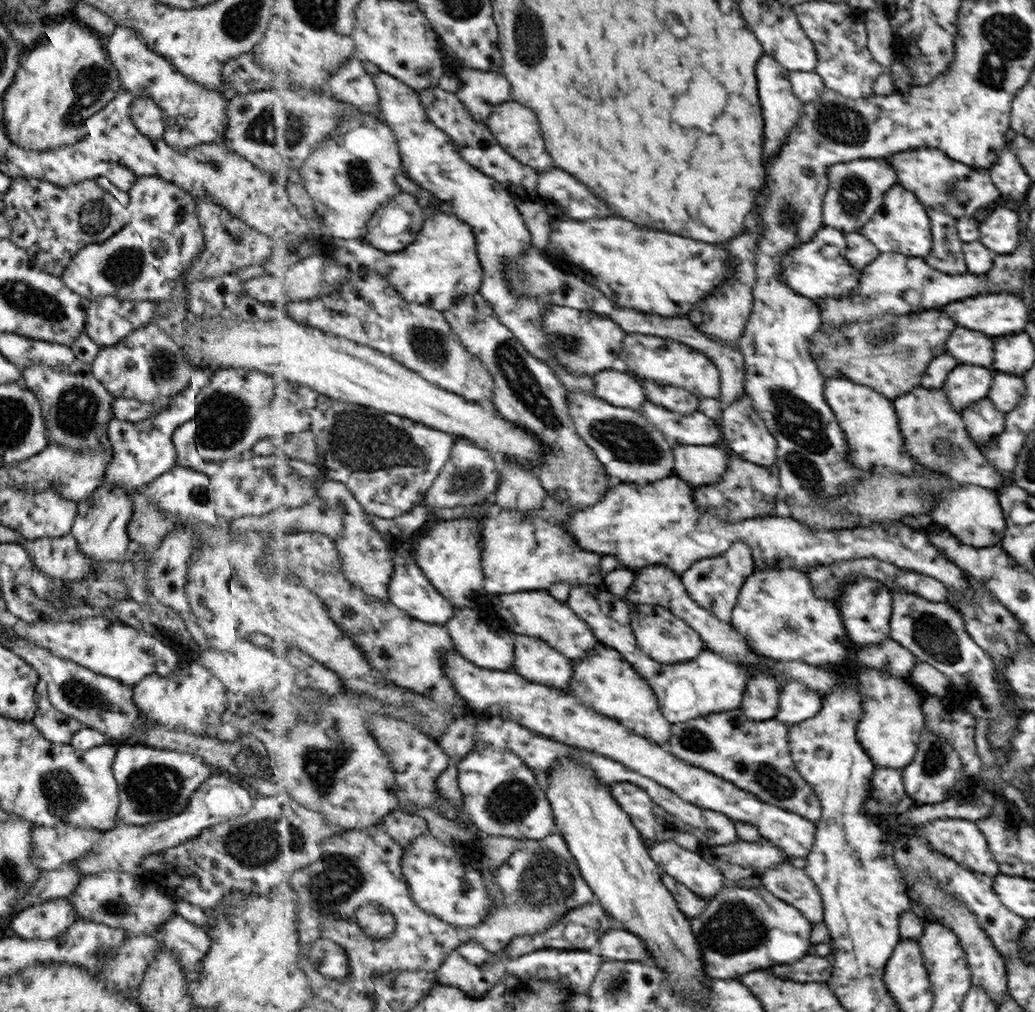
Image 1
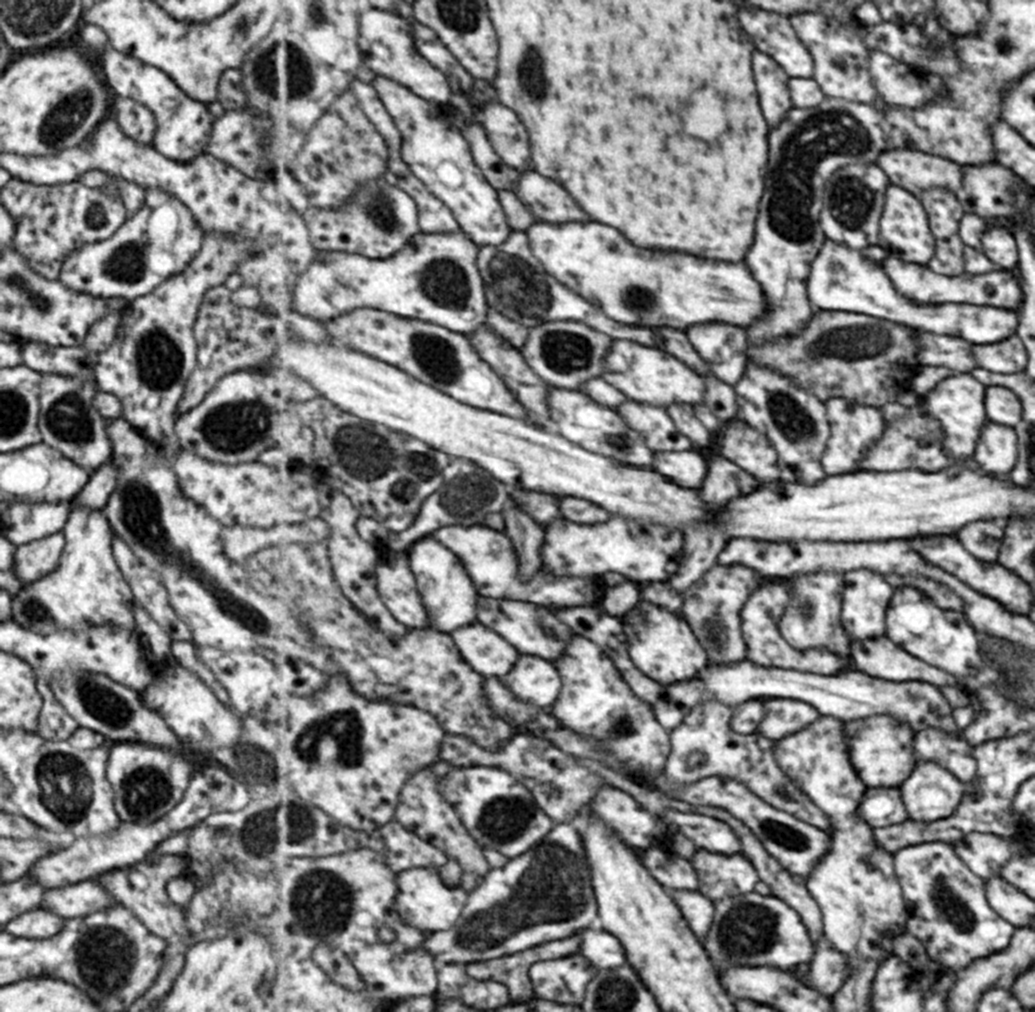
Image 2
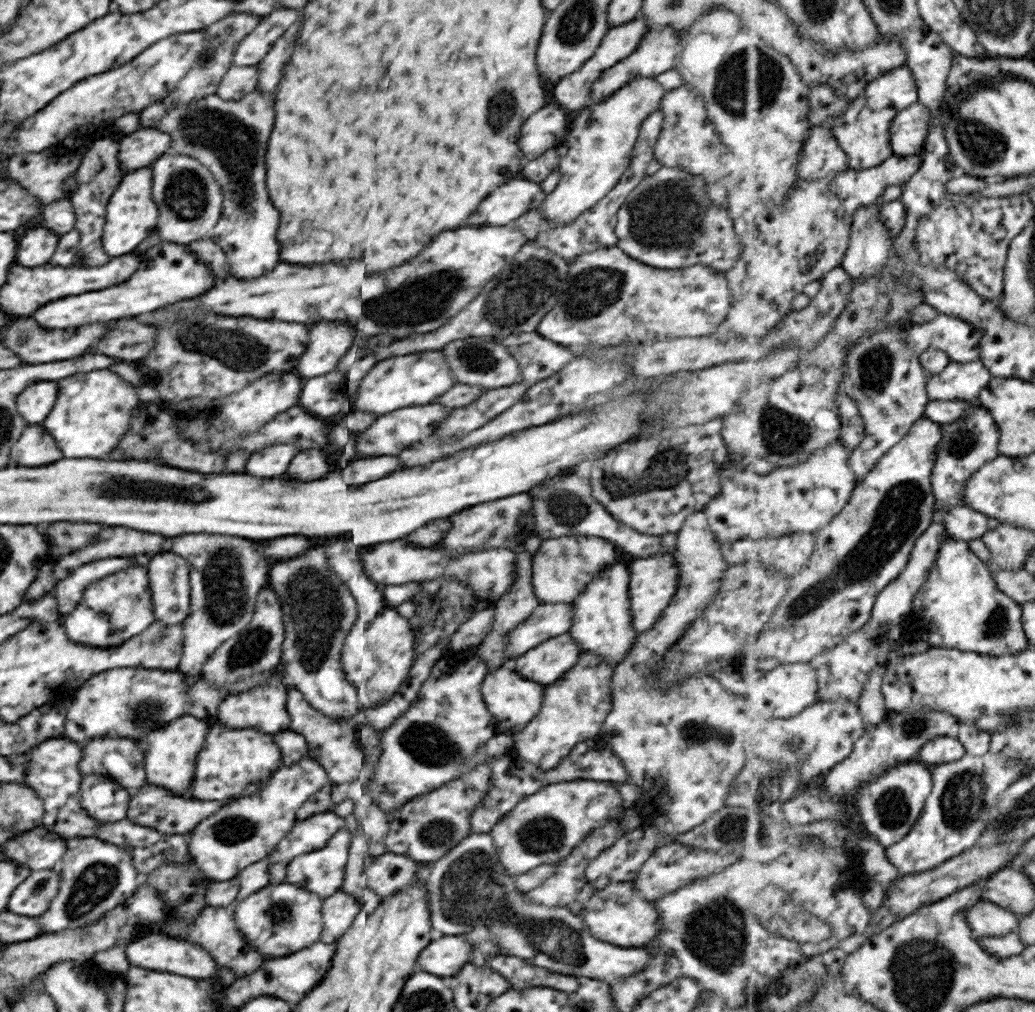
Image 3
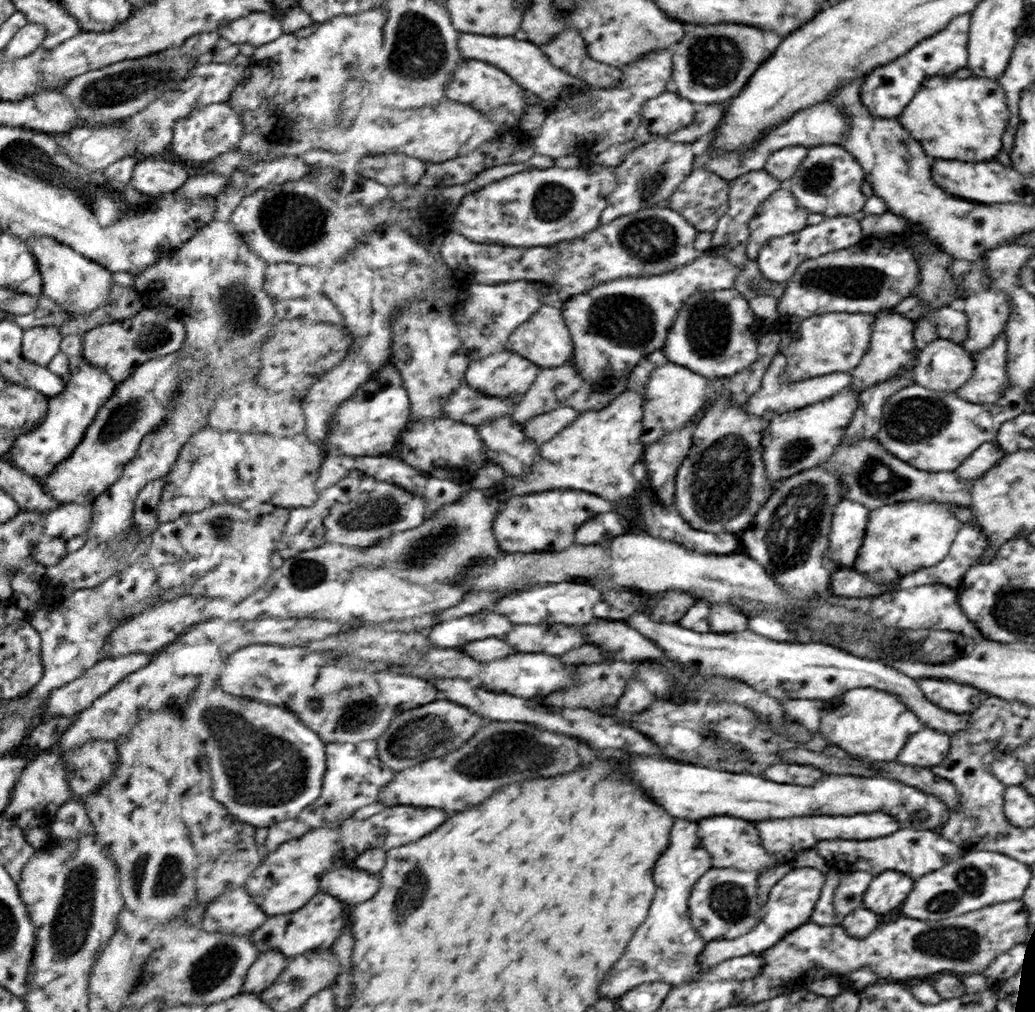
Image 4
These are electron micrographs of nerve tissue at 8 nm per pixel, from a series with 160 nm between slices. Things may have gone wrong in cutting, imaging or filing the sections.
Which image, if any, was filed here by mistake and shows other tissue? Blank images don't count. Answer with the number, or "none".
none

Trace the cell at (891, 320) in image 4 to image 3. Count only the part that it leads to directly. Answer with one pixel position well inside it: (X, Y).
(167, 754)

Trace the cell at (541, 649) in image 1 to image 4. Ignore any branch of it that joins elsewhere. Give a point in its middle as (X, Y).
(548, 341)

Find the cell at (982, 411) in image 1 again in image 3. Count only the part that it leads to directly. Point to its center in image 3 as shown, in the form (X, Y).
(35, 448)

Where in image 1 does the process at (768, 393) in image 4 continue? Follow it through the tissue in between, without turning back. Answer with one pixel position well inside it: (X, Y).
(799, 704)

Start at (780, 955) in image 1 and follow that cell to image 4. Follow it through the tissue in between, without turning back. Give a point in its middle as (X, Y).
(829, 183)

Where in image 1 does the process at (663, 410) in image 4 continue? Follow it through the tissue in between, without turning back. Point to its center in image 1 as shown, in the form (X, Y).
(661, 633)

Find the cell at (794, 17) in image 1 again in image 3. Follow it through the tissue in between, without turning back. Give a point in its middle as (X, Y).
(248, 52)

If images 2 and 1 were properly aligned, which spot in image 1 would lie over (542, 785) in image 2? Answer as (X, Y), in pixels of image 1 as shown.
(540, 778)

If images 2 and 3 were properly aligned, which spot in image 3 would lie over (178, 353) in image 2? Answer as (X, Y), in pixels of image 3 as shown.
(856, 361)

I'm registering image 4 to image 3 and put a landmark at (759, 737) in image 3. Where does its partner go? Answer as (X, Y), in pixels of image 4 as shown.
(322, 243)

